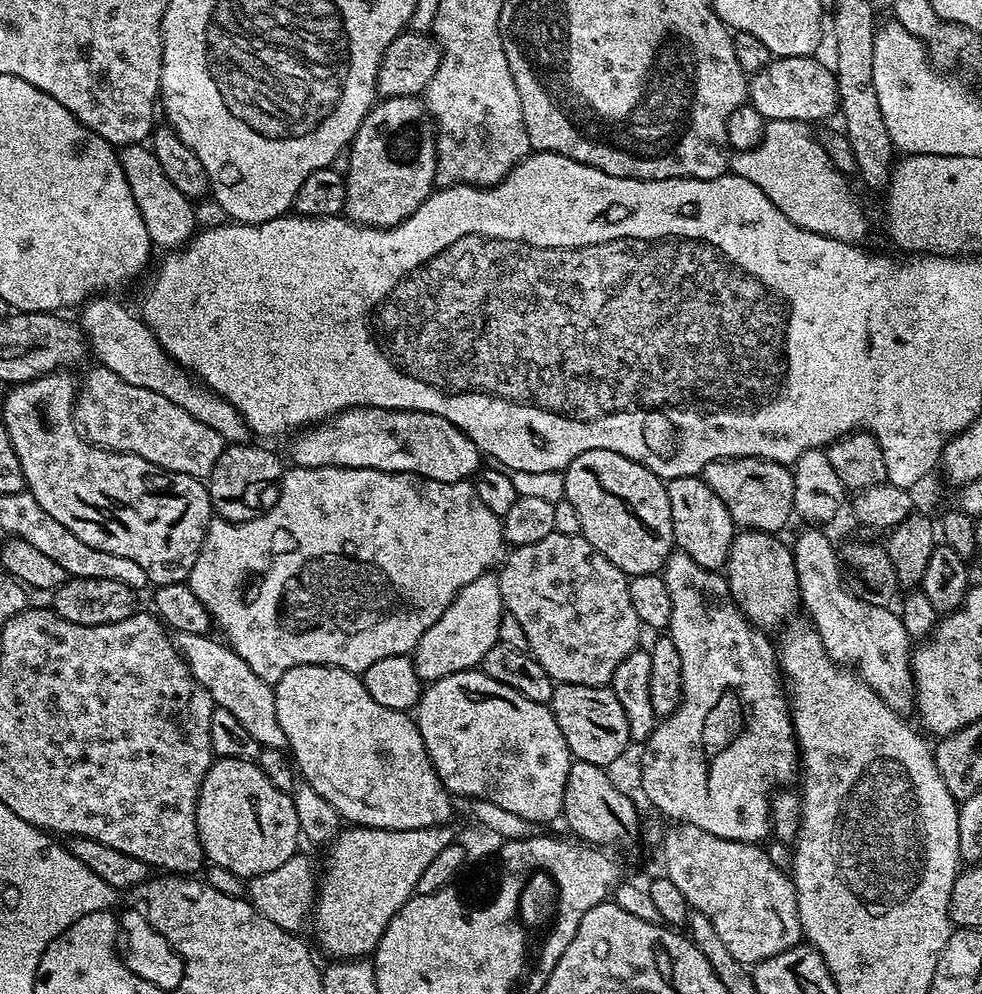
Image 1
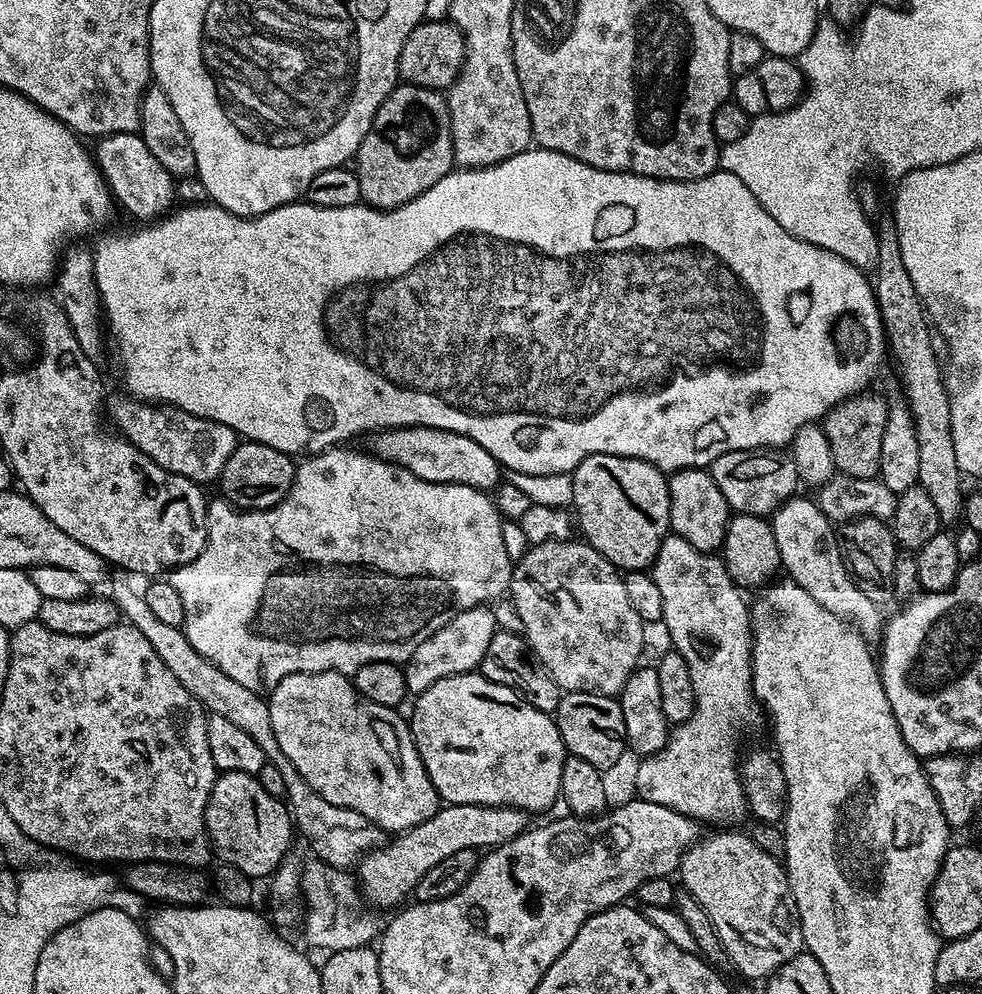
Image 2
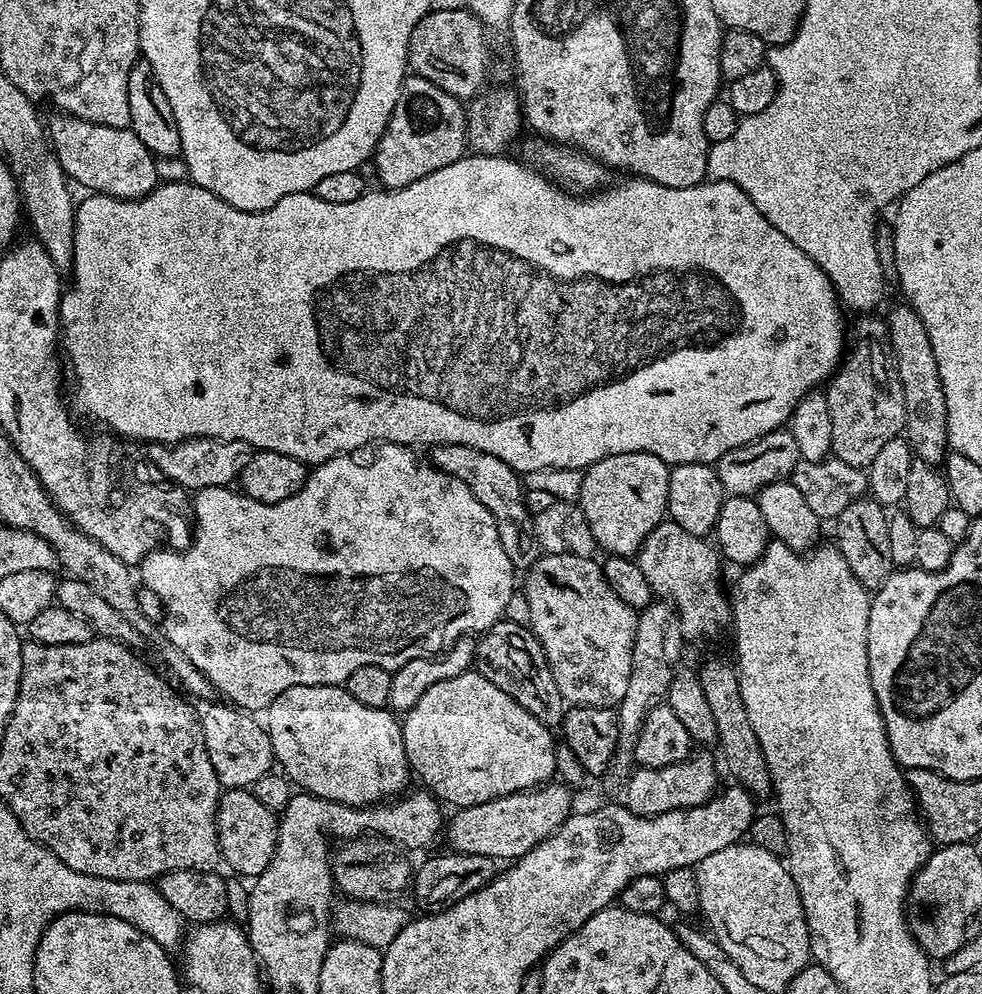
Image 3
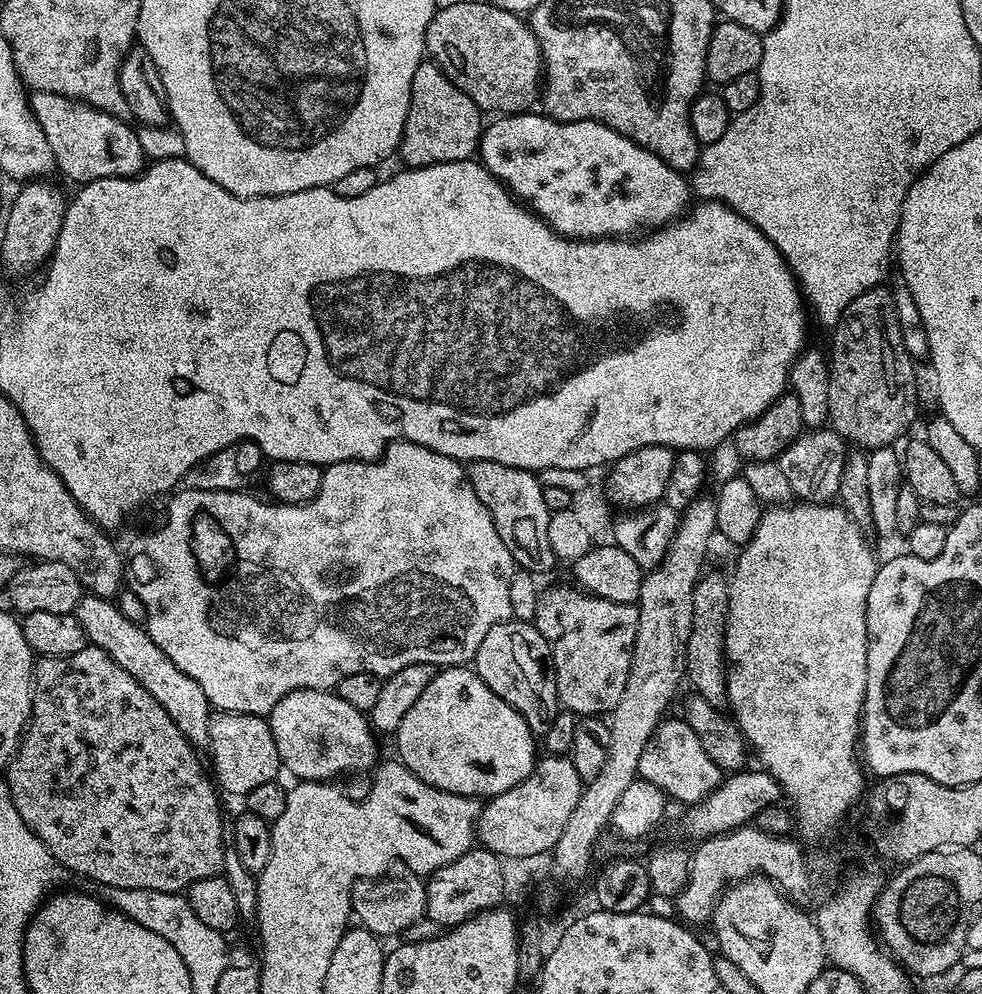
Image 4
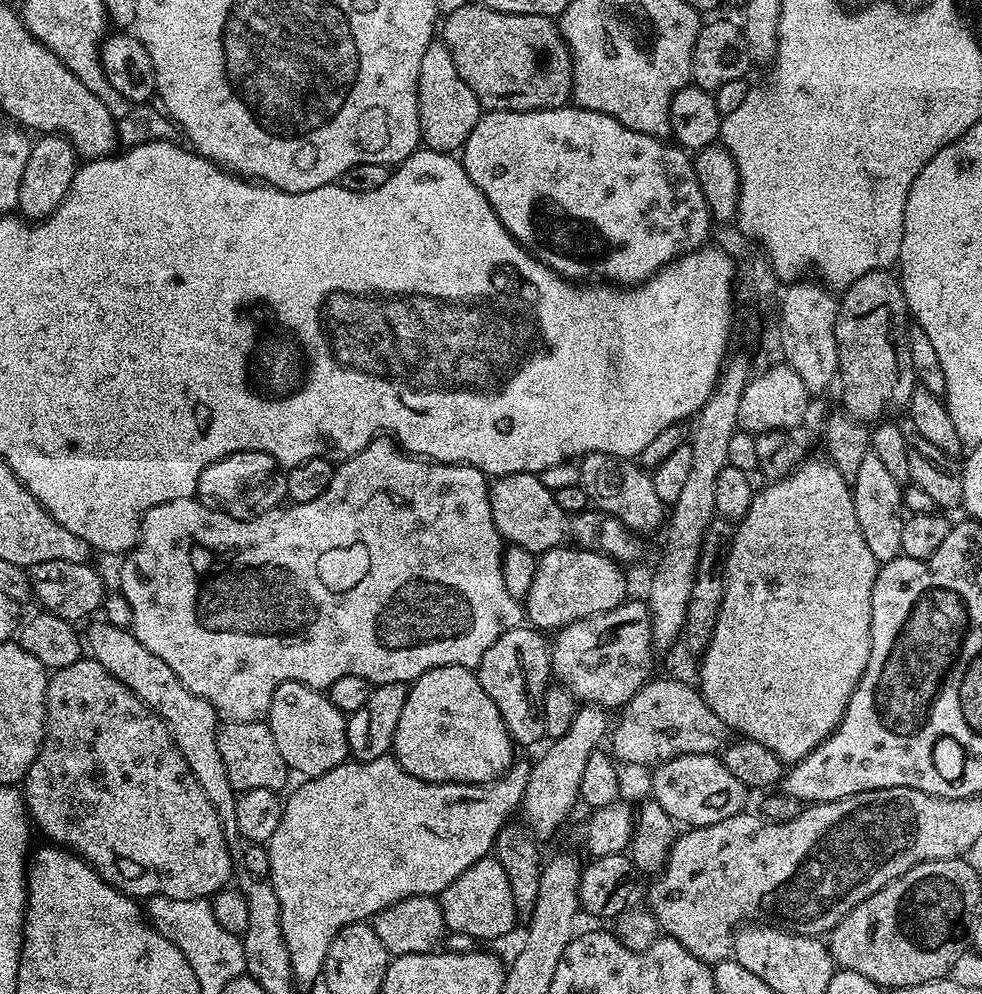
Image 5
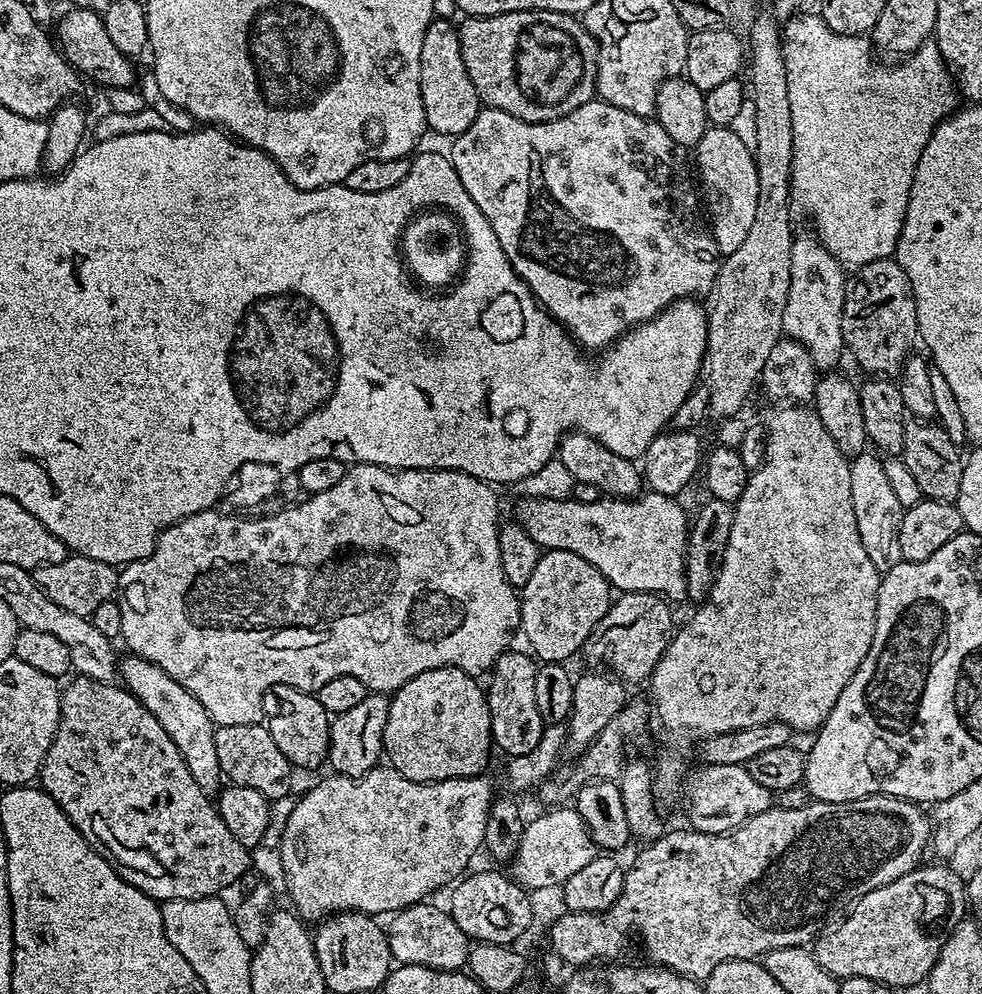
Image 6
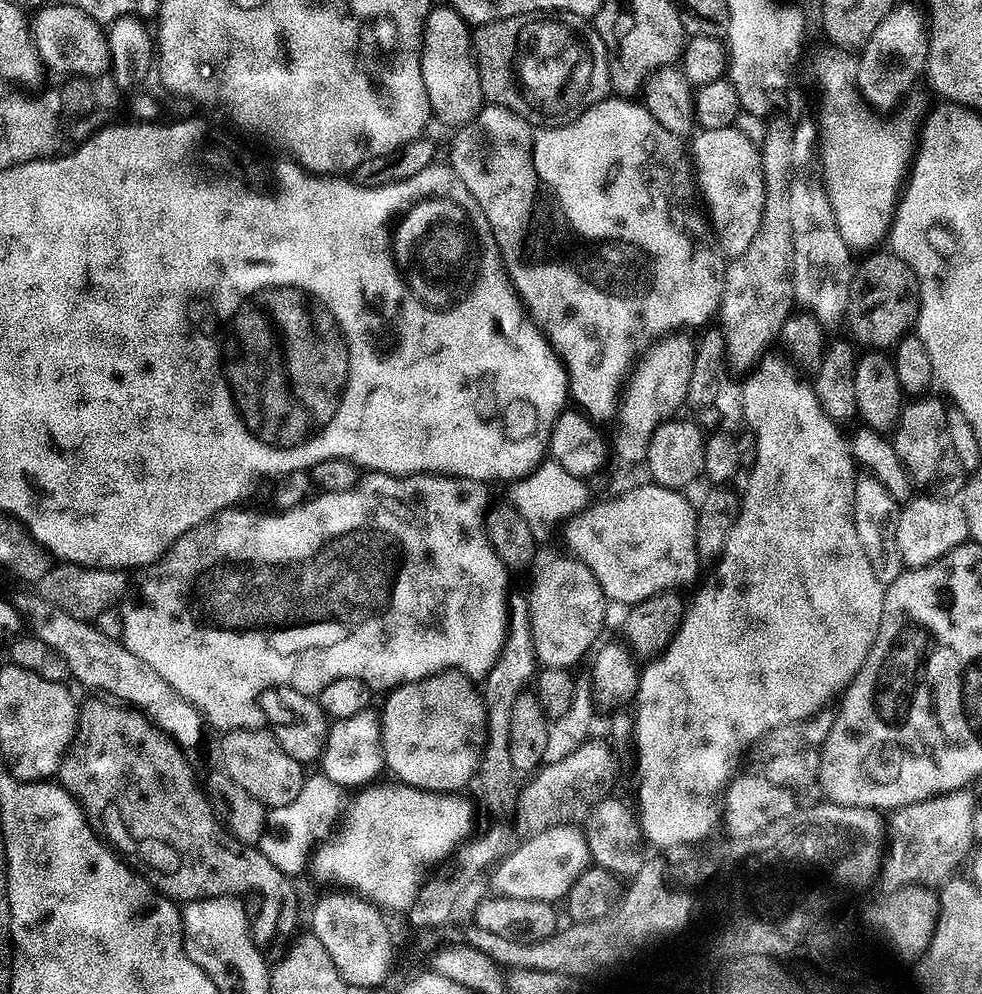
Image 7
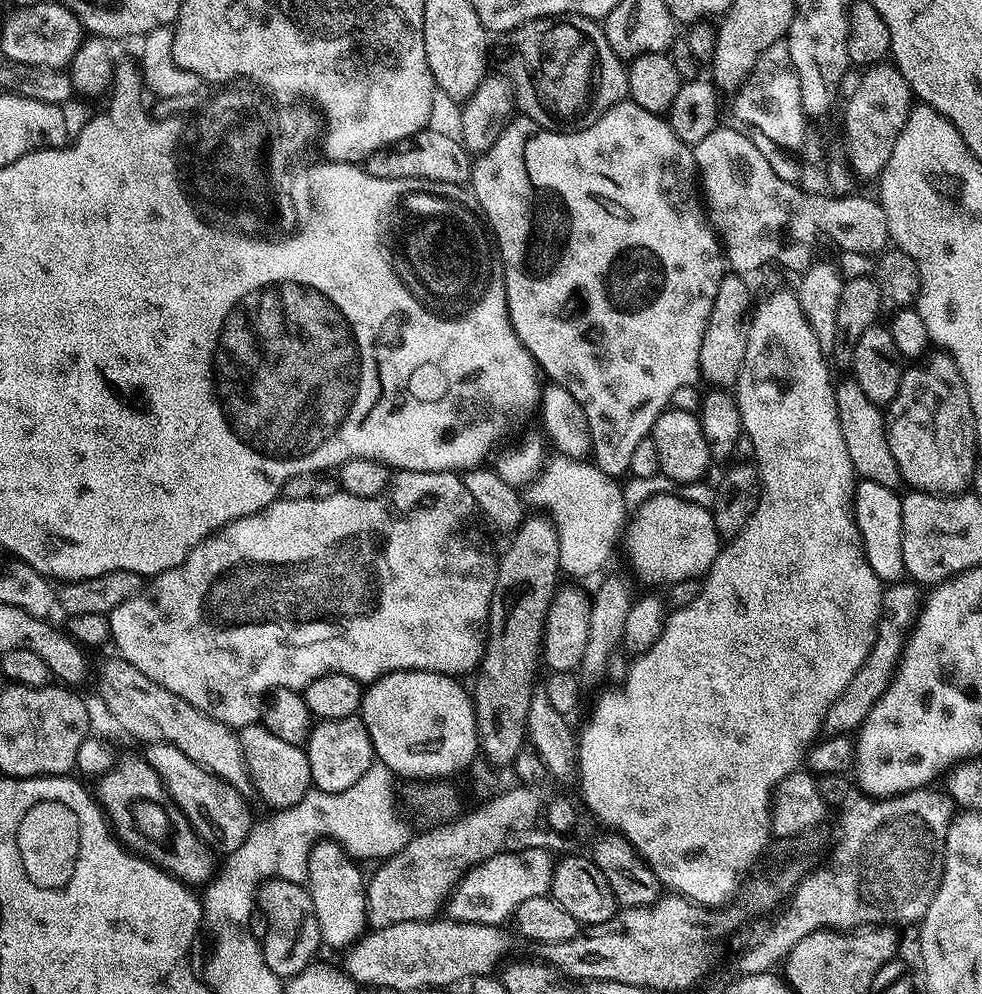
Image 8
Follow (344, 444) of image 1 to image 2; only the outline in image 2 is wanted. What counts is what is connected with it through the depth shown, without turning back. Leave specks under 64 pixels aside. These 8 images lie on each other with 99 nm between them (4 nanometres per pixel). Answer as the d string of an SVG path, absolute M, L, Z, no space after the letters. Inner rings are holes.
M426 426L413 428L386 428L371 433L370 451L372 455L397 464L399 468L410 470L418 478L426 482L439 484L461 484L476 488L480 492L495 489L501 483L501 461L490 454L490 450L482 450L472 436L454 434L448 430L434 430Z

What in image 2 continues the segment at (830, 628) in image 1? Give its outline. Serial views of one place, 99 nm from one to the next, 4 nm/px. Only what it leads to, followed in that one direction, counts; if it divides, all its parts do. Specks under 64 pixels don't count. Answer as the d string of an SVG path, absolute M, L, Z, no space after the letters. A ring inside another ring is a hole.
M803 494L793 496L772 513L770 523L774 530L774 542L778 542L780 566L787 579L802 586L802 590L806 590L806 594L810 594L814 602L819 602L826 606L826 610L847 620L853 628L860 631L865 640L879 641L886 623L885 613L880 613L883 612L881 605L870 602L870 598L862 594L840 552L837 529L833 521L822 514L815 499L808 497L807 500Z

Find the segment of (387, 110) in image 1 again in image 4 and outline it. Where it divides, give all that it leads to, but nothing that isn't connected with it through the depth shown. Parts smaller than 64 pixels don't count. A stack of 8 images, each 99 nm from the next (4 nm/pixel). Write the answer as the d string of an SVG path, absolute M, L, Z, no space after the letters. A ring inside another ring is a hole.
M422 62L418 70L414 70L414 82L410 82L410 104L406 114L406 126L400 139L399 159L404 159L403 163L407 167L425 168L431 164L458 162L475 157L480 146L482 131L480 116L482 117L481 108L462 90L458 90L458 86L454 86L454 82L450 82L450 78L442 74L439 66L431 62Z

